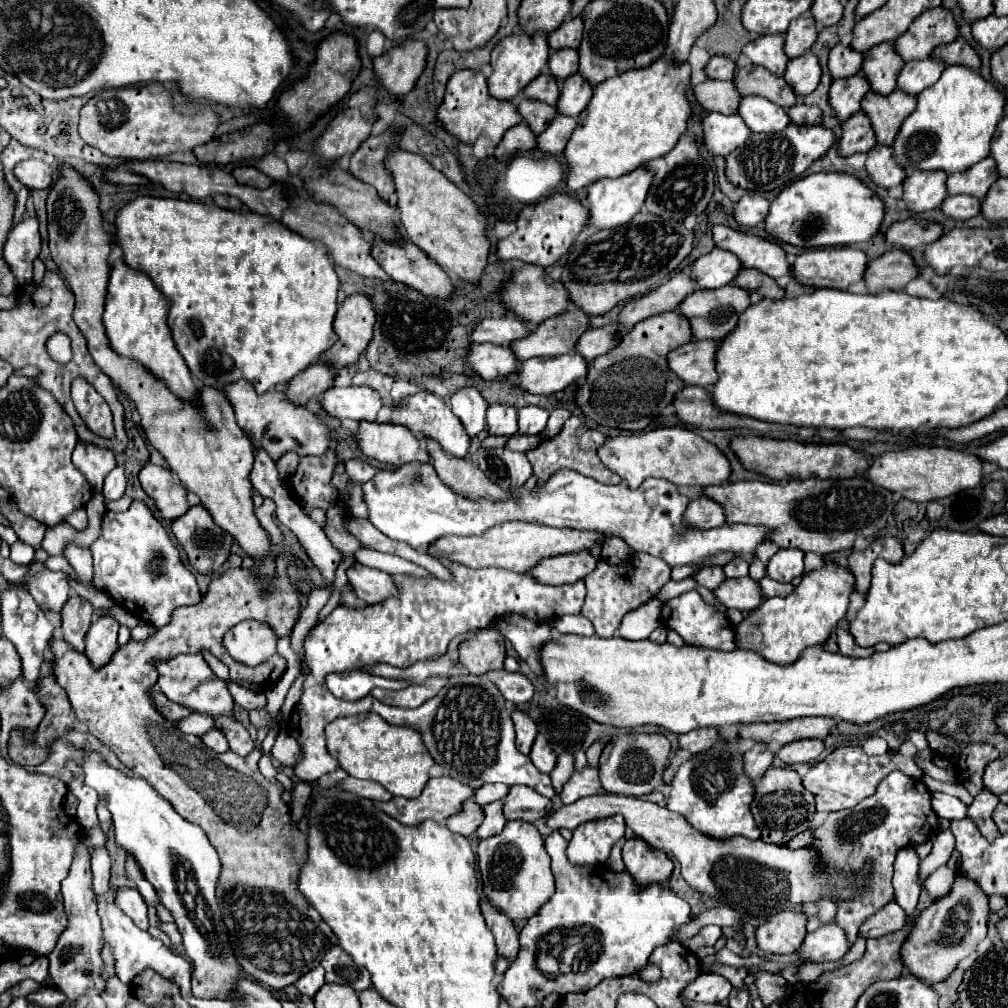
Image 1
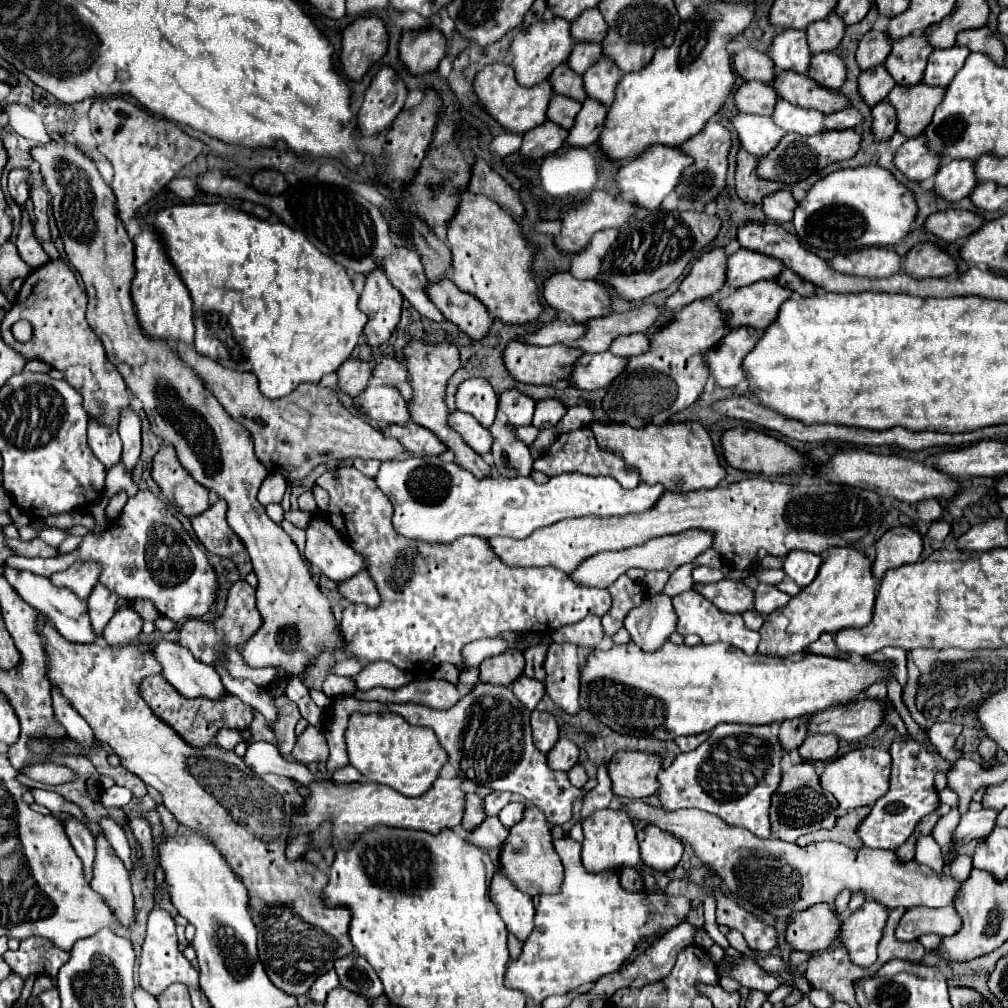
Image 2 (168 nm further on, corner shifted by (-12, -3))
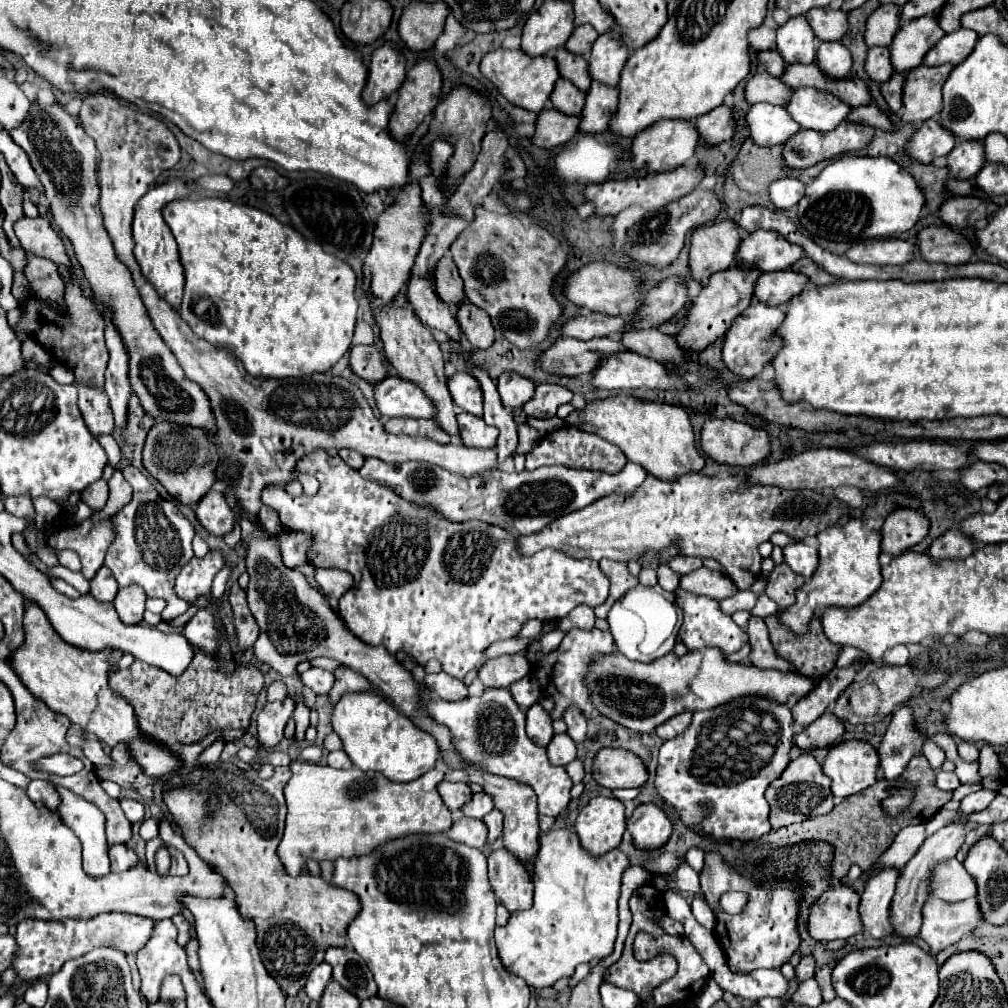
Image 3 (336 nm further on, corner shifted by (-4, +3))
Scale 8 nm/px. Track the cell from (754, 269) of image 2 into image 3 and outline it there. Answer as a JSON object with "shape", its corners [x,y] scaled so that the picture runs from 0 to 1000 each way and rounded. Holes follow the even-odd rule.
{"shape":[[[750,229],[734,239],[734,247],[730,251],[730,263],[734,263],[736,267],[776,269],[782,267],[794,255],[796,247],[792,243],[782,241],[772,231]]]}

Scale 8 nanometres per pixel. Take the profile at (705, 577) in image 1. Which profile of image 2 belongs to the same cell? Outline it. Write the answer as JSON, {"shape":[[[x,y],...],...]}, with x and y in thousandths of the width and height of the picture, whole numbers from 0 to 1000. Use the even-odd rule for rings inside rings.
{"shape":[[[688,563],[687,572],[690,578],[710,578],[710,576],[718,574],[718,568],[704,564],[704,563]]]}

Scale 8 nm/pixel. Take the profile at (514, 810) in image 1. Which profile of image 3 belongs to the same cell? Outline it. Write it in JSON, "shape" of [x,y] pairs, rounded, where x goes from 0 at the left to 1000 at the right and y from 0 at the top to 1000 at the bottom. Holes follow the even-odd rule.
{"shape":[[[488,803],[478,814],[482,816],[484,820],[484,836],[488,836],[490,832],[494,832],[498,828],[498,813],[500,809],[494,805],[494,803]]]}

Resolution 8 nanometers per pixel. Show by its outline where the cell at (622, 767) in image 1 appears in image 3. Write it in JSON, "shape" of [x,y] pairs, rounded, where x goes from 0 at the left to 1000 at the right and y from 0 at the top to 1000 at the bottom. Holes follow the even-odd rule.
{"shape":[[[595,743],[589,753],[587,771],[603,783],[627,783],[643,775],[643,765],[639,755],[627,745]]]}

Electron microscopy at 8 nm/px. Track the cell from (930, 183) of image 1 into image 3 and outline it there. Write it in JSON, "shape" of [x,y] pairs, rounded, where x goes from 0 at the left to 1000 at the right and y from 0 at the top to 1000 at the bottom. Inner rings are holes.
{"shape":[[[950,140],[944,152],[938,154],[938,166],[942,176],[956,180],[964,178],[976,164],[976,144],[974,140]]]}

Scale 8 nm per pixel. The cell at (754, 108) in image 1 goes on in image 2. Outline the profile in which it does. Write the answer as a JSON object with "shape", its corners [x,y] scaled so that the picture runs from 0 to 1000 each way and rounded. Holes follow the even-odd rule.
{"shape":[[[774,98],[766,118],[780,132],[788,130],[794,134],[812,134],[812,132],[819,130],[819,126],[817,126],[819,114],[815,110],[798,108],[798,106],[792,106],[780,98]]]}

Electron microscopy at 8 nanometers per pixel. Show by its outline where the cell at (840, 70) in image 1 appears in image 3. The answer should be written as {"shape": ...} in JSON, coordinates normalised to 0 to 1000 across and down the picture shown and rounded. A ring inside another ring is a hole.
{"shape":[[[873,5],[859,21],[857,41],[861,47],[881,47],[893,27],[889,5]]]}

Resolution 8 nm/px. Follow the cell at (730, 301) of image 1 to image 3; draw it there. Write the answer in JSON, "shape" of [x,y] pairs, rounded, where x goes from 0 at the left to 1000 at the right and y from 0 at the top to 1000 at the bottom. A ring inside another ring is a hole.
{"shape":[[[786,267],[756,271],[748,283],[748,295],[764,305],[780,305],[782,299],[792,293],[800,281],[802,277],[794,271],[788,271]]]}

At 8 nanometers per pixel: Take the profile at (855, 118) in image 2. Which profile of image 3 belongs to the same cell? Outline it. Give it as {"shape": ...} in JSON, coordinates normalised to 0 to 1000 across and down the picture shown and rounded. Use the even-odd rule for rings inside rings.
{"shape":[[[855,104],[855,106],[847,106],[845,112],[841,112],[841,120],[847,122],[857,122],[863,124],[867,128],[875,128],[875,130],[885,130],[885,122],[881,118],[879,112],[875,112],[869,104]]]}

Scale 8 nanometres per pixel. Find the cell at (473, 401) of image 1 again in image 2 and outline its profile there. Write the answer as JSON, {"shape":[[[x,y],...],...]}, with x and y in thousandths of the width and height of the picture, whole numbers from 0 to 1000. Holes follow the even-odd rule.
{"shape":[[[462,376],[452,388],[452,406],[470,412],[482,426],[490,420],[492,402],[492,390],[482,376]]]}

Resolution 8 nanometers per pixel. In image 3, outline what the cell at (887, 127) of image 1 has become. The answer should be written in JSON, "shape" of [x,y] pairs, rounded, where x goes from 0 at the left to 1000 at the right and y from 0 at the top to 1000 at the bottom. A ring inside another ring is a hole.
{"shape":[[[913,64],[903,68],[897,78],[895,102],[897,122],[915,122],[923,116],[929,116],[935,108],[935,84],[944,70],[944,64],[919,66]]]}

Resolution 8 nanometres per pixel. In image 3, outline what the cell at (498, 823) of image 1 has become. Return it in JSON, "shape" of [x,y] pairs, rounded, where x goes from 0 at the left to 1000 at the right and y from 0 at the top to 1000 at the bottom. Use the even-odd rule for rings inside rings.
{"shape":[[[456,811],[446,820],[444,830],[448,834],[454,834],[454,836],[460,836],[460,838],[468,838],[468,840],[478,842],[482,838],[482,834],[484,834],[484,822],[482,822],[480,814],[476,814],[476,813]]]}

